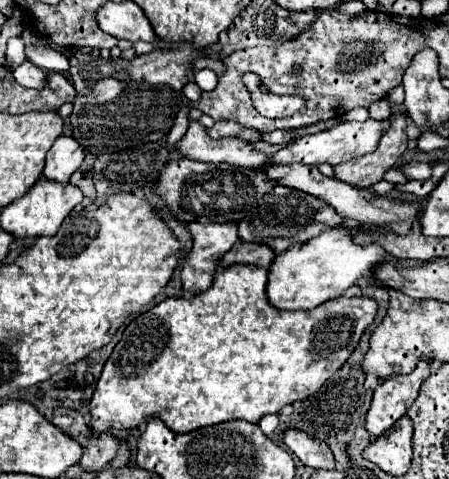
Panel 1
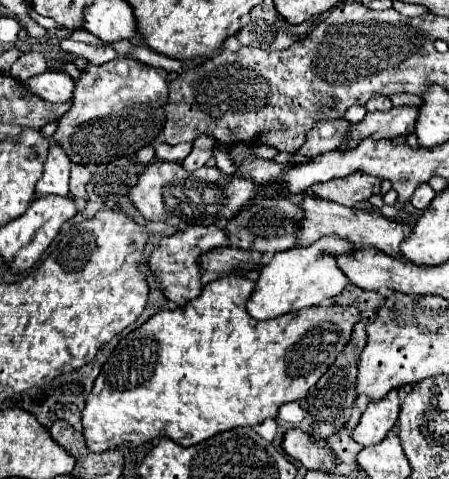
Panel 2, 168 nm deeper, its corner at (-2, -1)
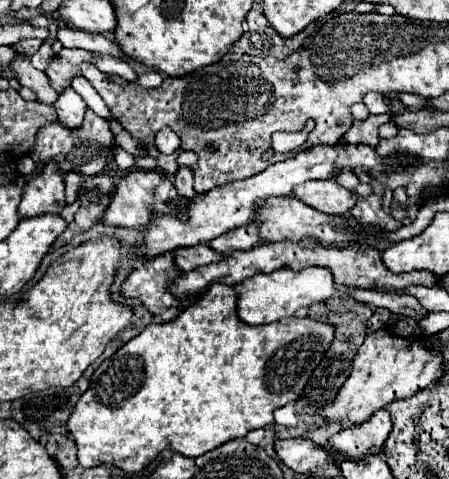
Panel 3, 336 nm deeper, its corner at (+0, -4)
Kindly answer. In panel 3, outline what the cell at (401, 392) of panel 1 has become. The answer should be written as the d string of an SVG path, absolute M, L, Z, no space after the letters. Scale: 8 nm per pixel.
M378 410L368 422L344 428L330 438L330 446L348 460L364 460L384 450L384 442L392 430L390 414Z

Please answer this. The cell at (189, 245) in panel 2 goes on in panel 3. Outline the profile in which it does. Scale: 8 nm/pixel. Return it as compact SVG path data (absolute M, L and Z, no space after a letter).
M160 254L146 260L140 268L134 268L124 280L120 294L124 298L136 298L152 316L160 316L162 322L174 320L180 312L178 300L170 294L172 280L180 276L172 254Z

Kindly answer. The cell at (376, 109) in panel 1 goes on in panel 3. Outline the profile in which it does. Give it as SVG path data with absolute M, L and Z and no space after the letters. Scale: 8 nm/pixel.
M370 92L364 96L364 104L370 110L370 114L386 114L390 112L390 104L380 92Z

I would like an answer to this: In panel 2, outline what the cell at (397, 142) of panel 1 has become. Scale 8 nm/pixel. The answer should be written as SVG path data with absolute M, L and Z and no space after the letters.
M354 171L352 175L346 175L344 179L330 179L324 183L316 183L312 185L312 191L320 199L328 199L328 201L336 201L346 207L354 207L356 203L366 201L372 195L378 195L380 183L382 181L372 175Z

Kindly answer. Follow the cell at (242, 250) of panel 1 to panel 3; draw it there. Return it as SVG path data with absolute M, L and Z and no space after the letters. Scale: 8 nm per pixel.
M198 244L198 246L190 246L190 248L178 248L172 254L174 254L174 262L176 262L178 270L182 270L182 272L190 272L190 270L194 270L198 266L218 262L220 258L224 258L222 254L214 252L208 244Z

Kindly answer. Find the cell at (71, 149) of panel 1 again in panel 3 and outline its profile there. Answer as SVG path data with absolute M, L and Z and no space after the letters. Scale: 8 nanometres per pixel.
M50 162L38 176L26 182L18 212L22 218L34 218L42 214L60 214L64 206L64 178L58 166Z

